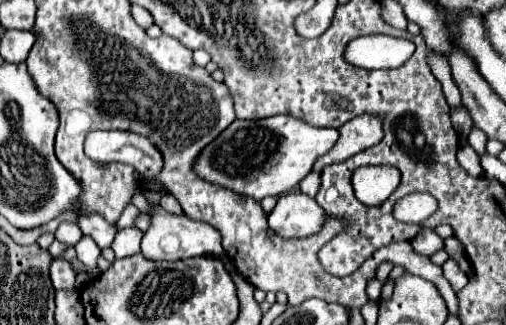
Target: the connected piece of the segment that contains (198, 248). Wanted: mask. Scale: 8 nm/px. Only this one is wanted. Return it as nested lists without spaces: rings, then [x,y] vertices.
[[[151,182],[143,188],[147,202],[153,206],[153,216],[147,232],[143,234],[141,252],[149,260],[185,260],[193,256],[223,256],[221,246],[221,234],[217,228],[187,218],[185,214],[171,214],[165,208],[161,208],[159,200],[165,196],[165,190],[159,182]]]

